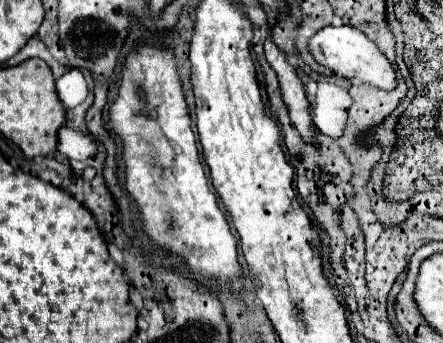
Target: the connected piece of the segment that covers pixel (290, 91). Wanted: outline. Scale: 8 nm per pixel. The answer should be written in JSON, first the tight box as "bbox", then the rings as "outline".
{"bbox":[264,41,318,147],"outline":[[[274,41],[264,43],[264,53],[266,53],[268,65],[274,69],[276,79],[280,83],[280,93],[288,107],[292,125],[298,129],[298,133],[302,135],[302,139],[306,143],[318,147],[316,129],[314,129],[314,121],[310,115],[310,103],[306,99],[306,91],[304,91],[304,85],[302,85],[296,69],[288,63],[286,55],[276,47]]]}

